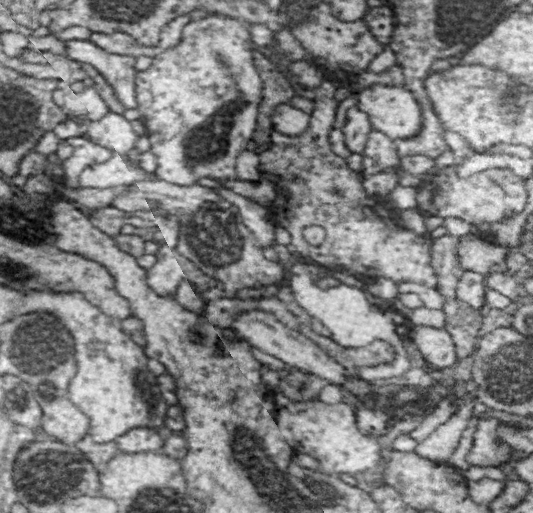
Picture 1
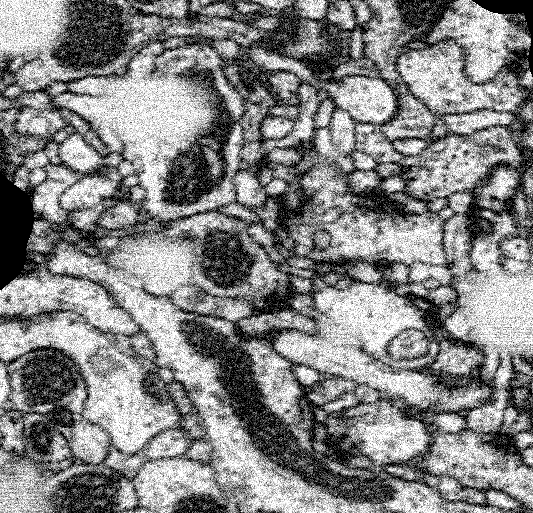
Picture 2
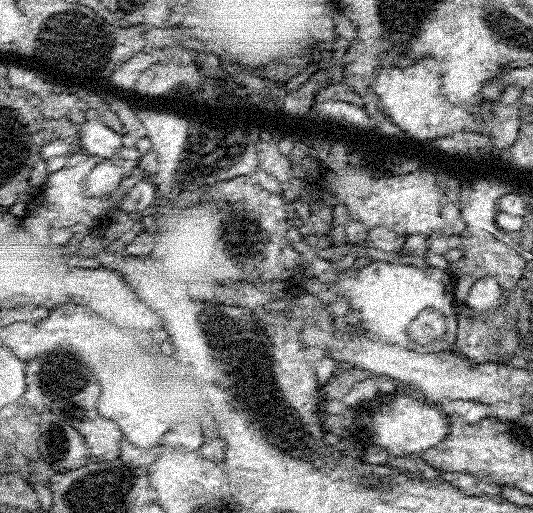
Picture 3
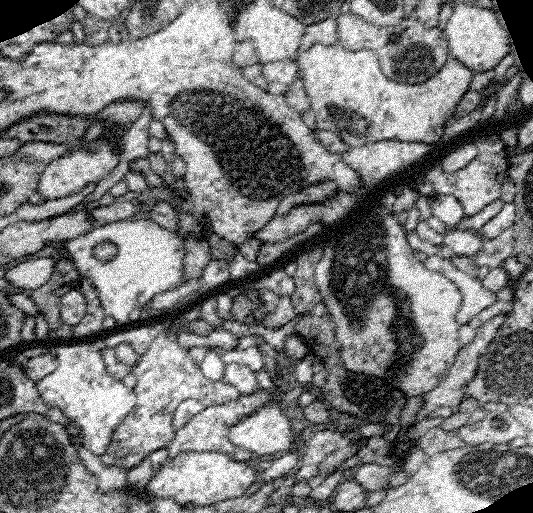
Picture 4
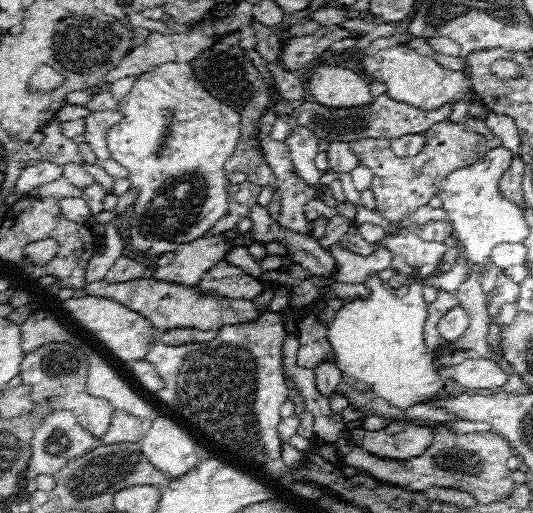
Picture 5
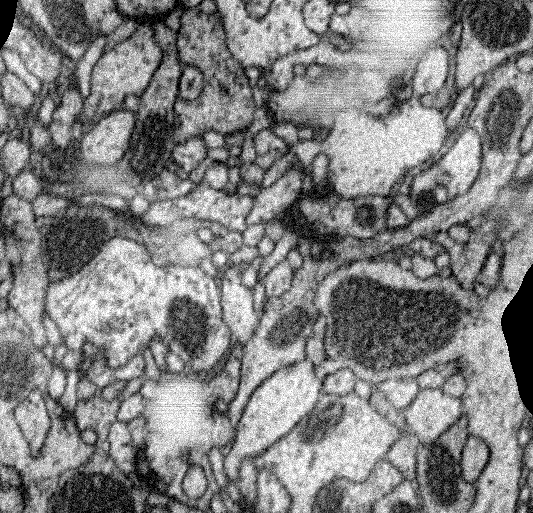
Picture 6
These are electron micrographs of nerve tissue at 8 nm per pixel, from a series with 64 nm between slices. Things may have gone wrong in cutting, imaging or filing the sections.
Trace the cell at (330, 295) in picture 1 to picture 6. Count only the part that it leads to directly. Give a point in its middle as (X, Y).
(368, 155)

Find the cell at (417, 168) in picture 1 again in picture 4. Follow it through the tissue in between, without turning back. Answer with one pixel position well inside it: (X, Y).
(183, 413)

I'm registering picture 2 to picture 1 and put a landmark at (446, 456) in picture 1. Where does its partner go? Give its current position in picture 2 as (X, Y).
(492, 430)

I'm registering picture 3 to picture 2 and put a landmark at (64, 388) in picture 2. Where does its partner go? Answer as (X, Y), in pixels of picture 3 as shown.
(79, 385)

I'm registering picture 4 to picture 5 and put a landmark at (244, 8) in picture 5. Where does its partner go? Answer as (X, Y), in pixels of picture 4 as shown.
(393, 466)

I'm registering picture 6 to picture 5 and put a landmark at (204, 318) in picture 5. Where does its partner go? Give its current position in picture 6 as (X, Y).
(299, 320)

